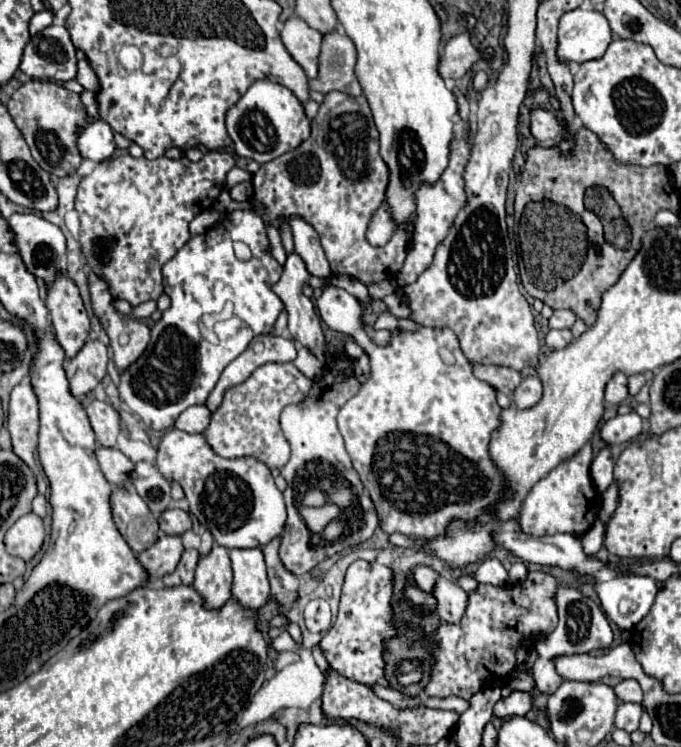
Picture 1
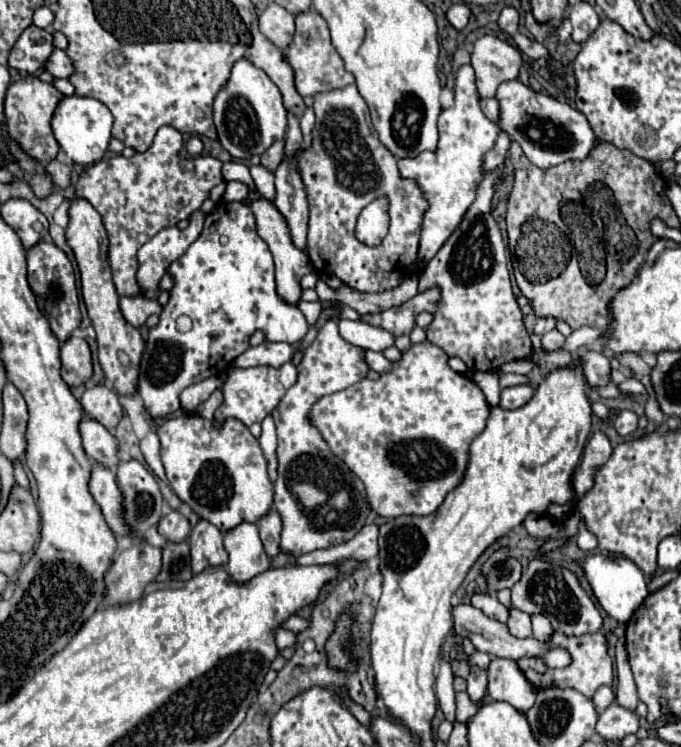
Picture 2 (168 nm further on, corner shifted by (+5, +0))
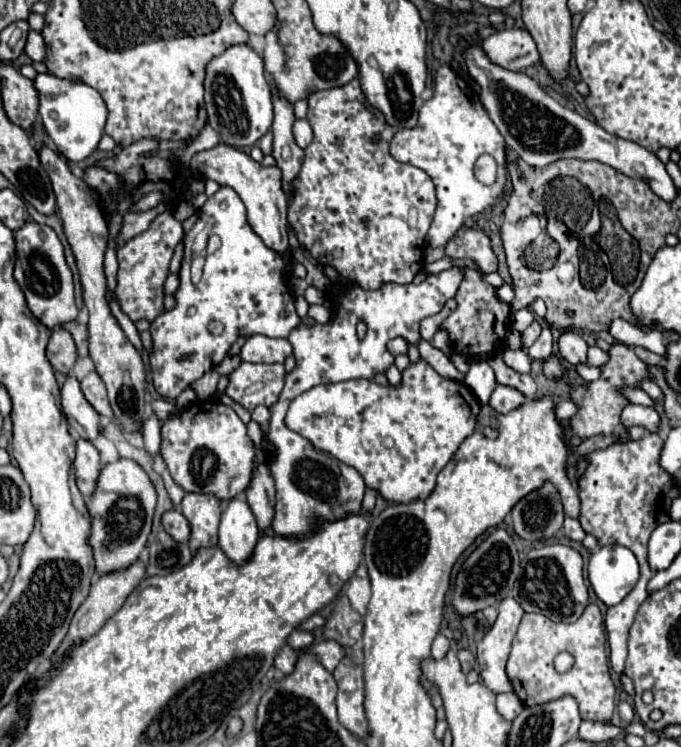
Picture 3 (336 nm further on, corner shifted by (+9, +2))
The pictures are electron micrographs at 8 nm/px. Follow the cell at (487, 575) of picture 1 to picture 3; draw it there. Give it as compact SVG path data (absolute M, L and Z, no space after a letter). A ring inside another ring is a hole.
M506 597L498 605L498 611L500 613L496 623L484 633L476 651L478 651L478 665L484 685L494 693L506 693L512 691L512 683L504 667L524 611L512 597Z

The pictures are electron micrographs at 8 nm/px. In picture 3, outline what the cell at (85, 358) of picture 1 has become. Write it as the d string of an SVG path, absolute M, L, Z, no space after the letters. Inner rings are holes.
M56 327L50 333L50 341L46 345L46 357L52 363L52 367L64 375L74 367L74 361L78 355L76 355L74 339L70 337L68 331L64 331L62 327Z

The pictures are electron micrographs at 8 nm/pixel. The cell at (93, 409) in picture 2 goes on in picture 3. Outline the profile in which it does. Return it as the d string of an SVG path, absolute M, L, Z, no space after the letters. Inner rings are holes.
M96 371L88 373L82 381L82 393L84 397L88 399L88 403L100 413L100 415L106 415L106 417L114 417L112 415L112 409L110 409L110 403L108 403L108 395L106 395L106 387L100 379L100 375Z

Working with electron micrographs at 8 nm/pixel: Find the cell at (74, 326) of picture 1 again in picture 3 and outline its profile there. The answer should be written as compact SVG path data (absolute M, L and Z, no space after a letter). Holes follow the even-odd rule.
M28 219L18 231L14 231L14 241L16 241L14 279L26 297L30 313L48 329L74 321L78 317L78 307L74 303L72 273L66 265L64 249L58 235L48 225L40 225Z

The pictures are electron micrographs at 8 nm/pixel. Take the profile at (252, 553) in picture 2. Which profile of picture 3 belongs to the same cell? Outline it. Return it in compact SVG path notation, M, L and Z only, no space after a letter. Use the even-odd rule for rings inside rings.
M242 495L230 499L220 519L218 545L222 547L222 551L234 563L244 563L252 555L258 537L260 537L260 529L256 525L256 517L250 511L246 499Z

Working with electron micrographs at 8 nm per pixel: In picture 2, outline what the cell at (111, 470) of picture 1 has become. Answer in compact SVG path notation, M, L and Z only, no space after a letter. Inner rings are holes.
M84 417L80 423L80 433L82 433L84 451L94 463L98 461L100 465L106 465L108 469L120 463L116 437L108 429L104 429L98 421Z

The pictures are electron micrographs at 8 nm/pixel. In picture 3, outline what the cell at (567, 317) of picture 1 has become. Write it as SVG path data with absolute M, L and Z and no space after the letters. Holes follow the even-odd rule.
M534 321L534 323L532 323L532 325L522 333L522 349L528 349L528 347L538 339L540 331L542 331L542 327Z

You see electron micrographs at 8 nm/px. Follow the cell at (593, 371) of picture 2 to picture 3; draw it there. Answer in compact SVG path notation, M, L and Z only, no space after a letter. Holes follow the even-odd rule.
M564 331L558 335L556 339L556 345L558 345L558 351L560 351L560 357L564 361L568 361L570 365L578 365L578 363L586 363L586 351L588 351L588 345L586 341L574 333L574 331Z

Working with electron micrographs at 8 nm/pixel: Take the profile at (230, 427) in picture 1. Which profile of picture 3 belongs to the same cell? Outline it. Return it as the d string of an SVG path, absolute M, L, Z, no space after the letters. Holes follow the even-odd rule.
M242 363L230 373L226 395L230 395L244 409L254 411L258 405L274 405L284 387L284 365L264 363Z

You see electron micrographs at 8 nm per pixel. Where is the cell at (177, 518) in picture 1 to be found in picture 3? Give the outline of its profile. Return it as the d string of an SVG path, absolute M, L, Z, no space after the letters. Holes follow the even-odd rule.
M170 509L168 513L162 515L162 527L166 529L166 533L178 541L178 543L186 543L190 539L190 525L188 519L182 515L182 511L178 509Z

